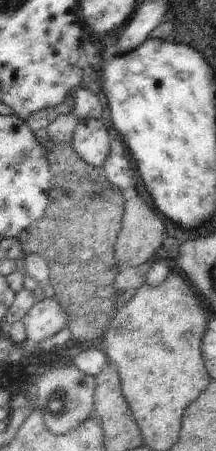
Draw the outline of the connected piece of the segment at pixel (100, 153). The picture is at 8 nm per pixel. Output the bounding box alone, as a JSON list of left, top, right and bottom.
[73,119,110,168]

